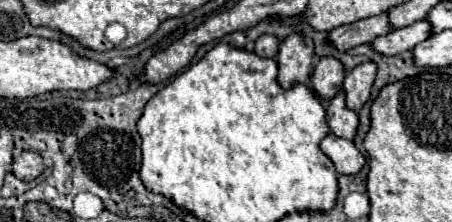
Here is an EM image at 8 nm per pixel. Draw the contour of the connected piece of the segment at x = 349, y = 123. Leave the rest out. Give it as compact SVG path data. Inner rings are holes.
M342 90L330 100L328 110L326 110L326 120L328 120L330 130L336 136L346 138L346 140L354 140L360 120L358 120L358 114L354 110L348 110Z

